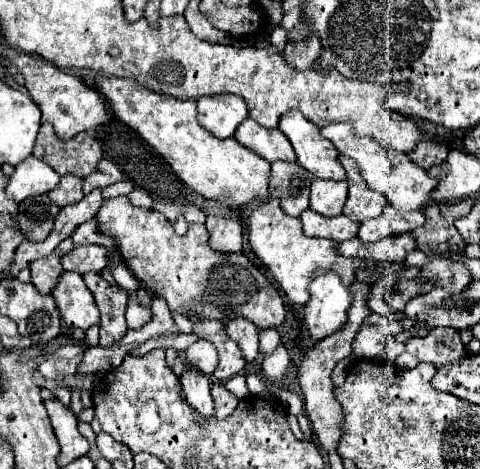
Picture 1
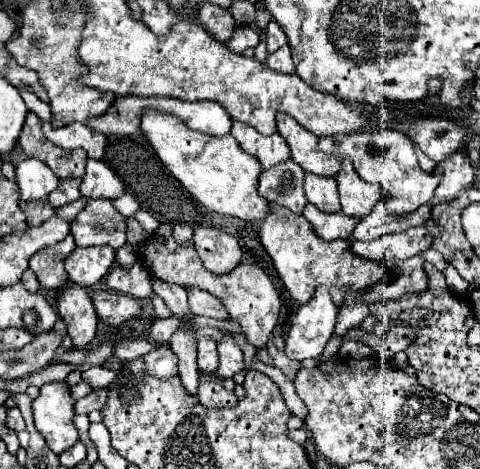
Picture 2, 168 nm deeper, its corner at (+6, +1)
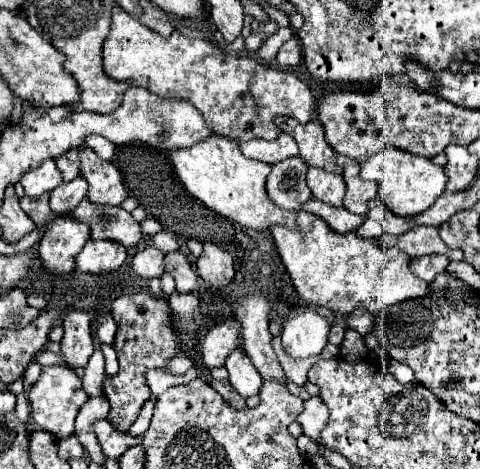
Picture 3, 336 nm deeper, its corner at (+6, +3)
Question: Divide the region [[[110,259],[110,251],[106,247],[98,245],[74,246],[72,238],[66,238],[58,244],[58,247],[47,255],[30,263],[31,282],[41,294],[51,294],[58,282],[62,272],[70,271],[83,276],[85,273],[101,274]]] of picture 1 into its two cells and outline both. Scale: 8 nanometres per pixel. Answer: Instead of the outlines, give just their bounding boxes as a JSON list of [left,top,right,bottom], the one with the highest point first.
[[30,238,74,294],[61,245,110,274]]

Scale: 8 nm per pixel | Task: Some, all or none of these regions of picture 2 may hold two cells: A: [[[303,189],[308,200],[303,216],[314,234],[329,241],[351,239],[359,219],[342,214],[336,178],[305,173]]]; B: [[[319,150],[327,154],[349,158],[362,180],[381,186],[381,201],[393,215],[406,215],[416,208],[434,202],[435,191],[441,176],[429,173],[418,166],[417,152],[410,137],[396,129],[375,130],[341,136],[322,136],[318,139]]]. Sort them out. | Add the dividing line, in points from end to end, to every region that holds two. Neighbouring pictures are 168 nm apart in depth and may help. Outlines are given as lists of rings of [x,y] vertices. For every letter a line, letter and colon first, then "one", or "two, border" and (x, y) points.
A: two, border (308, 203), (313, 204), (322, 211), (340, 212)
B: one

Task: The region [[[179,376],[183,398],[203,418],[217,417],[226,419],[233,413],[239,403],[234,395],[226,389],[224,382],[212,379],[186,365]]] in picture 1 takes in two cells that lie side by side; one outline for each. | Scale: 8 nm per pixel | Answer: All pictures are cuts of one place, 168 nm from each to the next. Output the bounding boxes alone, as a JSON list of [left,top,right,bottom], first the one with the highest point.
[[179,365,215,418],[210,380,239,420]]

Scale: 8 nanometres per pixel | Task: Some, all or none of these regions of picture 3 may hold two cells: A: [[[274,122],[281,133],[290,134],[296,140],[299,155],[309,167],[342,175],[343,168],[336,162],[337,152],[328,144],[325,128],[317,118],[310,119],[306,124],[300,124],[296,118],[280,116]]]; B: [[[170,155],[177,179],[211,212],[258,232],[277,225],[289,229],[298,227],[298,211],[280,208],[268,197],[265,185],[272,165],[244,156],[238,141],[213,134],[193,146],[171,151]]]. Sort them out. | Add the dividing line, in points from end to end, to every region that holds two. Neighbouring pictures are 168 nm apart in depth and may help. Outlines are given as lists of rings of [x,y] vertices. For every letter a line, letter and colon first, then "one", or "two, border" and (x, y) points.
A: one
B: one

